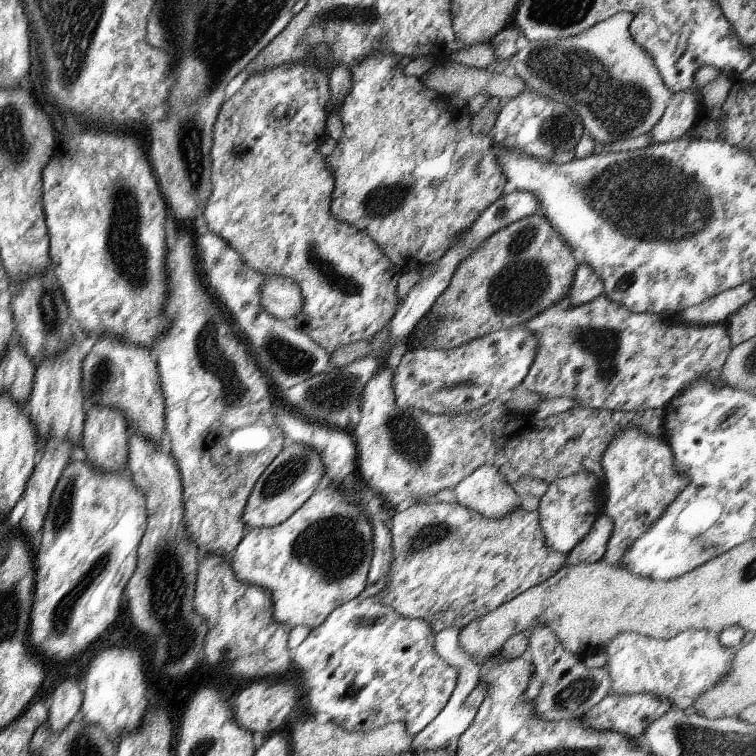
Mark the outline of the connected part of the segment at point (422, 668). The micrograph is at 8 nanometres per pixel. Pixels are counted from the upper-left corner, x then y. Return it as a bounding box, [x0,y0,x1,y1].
[291,597,458,738]

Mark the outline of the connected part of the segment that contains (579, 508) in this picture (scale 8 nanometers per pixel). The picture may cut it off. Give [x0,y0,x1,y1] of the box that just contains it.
[538,473,604,555]

